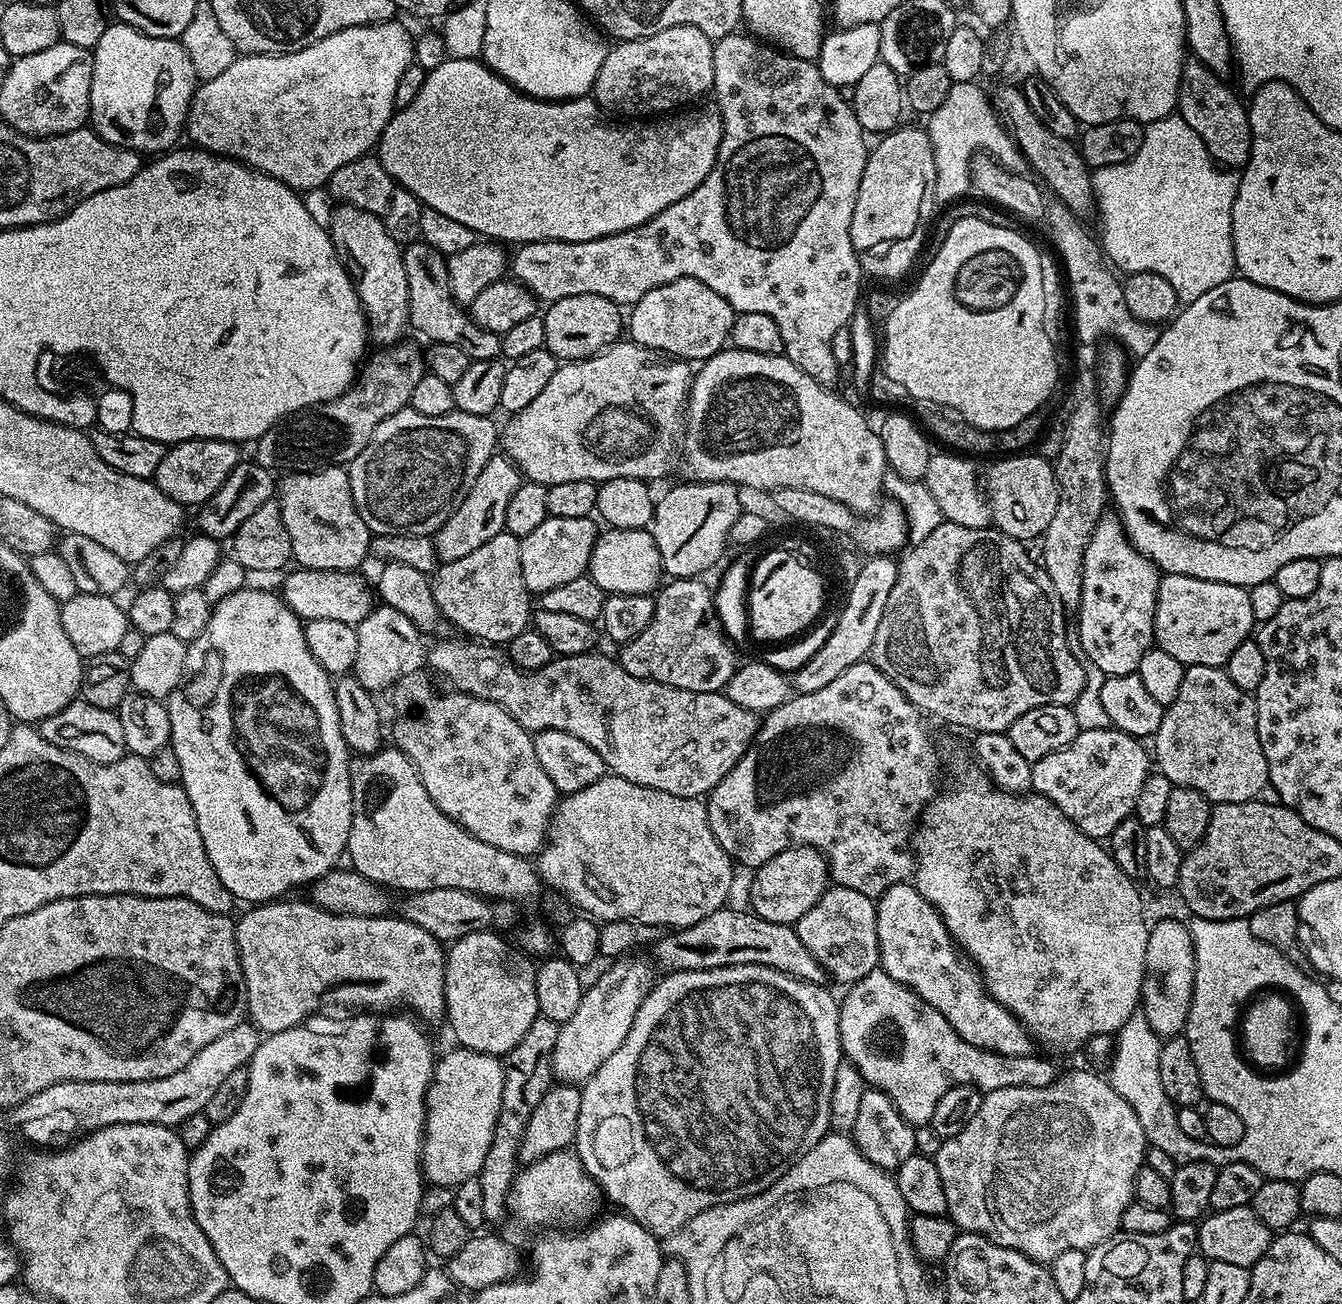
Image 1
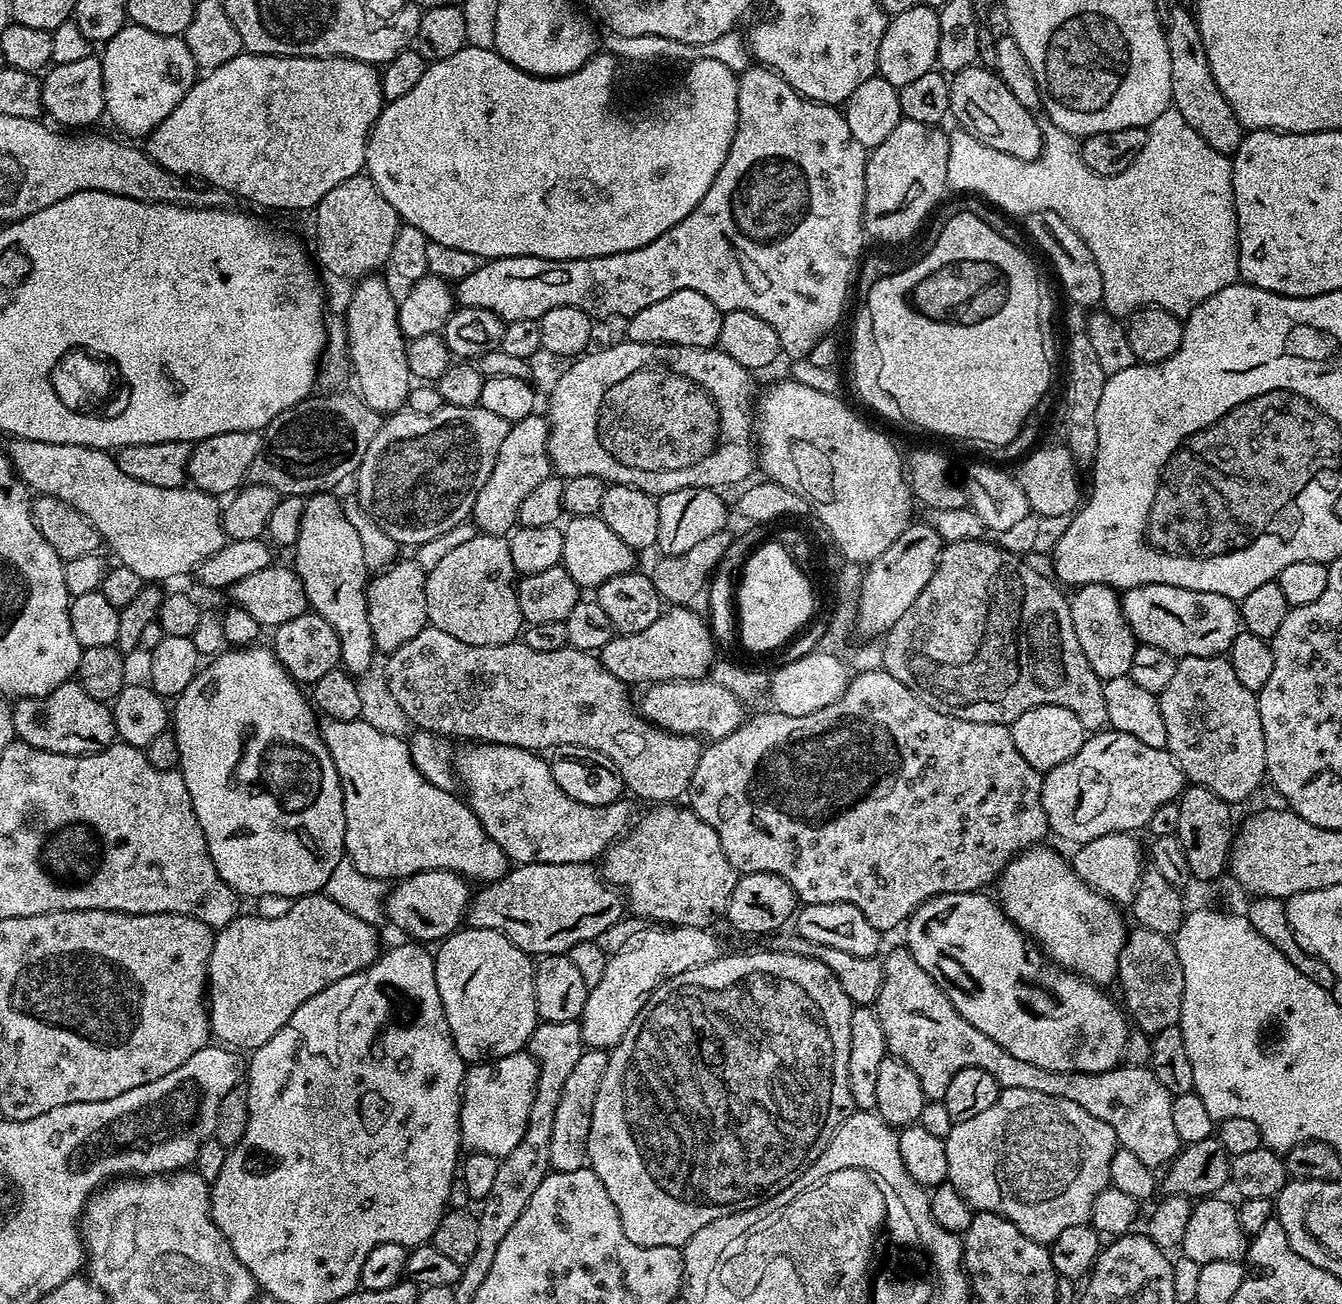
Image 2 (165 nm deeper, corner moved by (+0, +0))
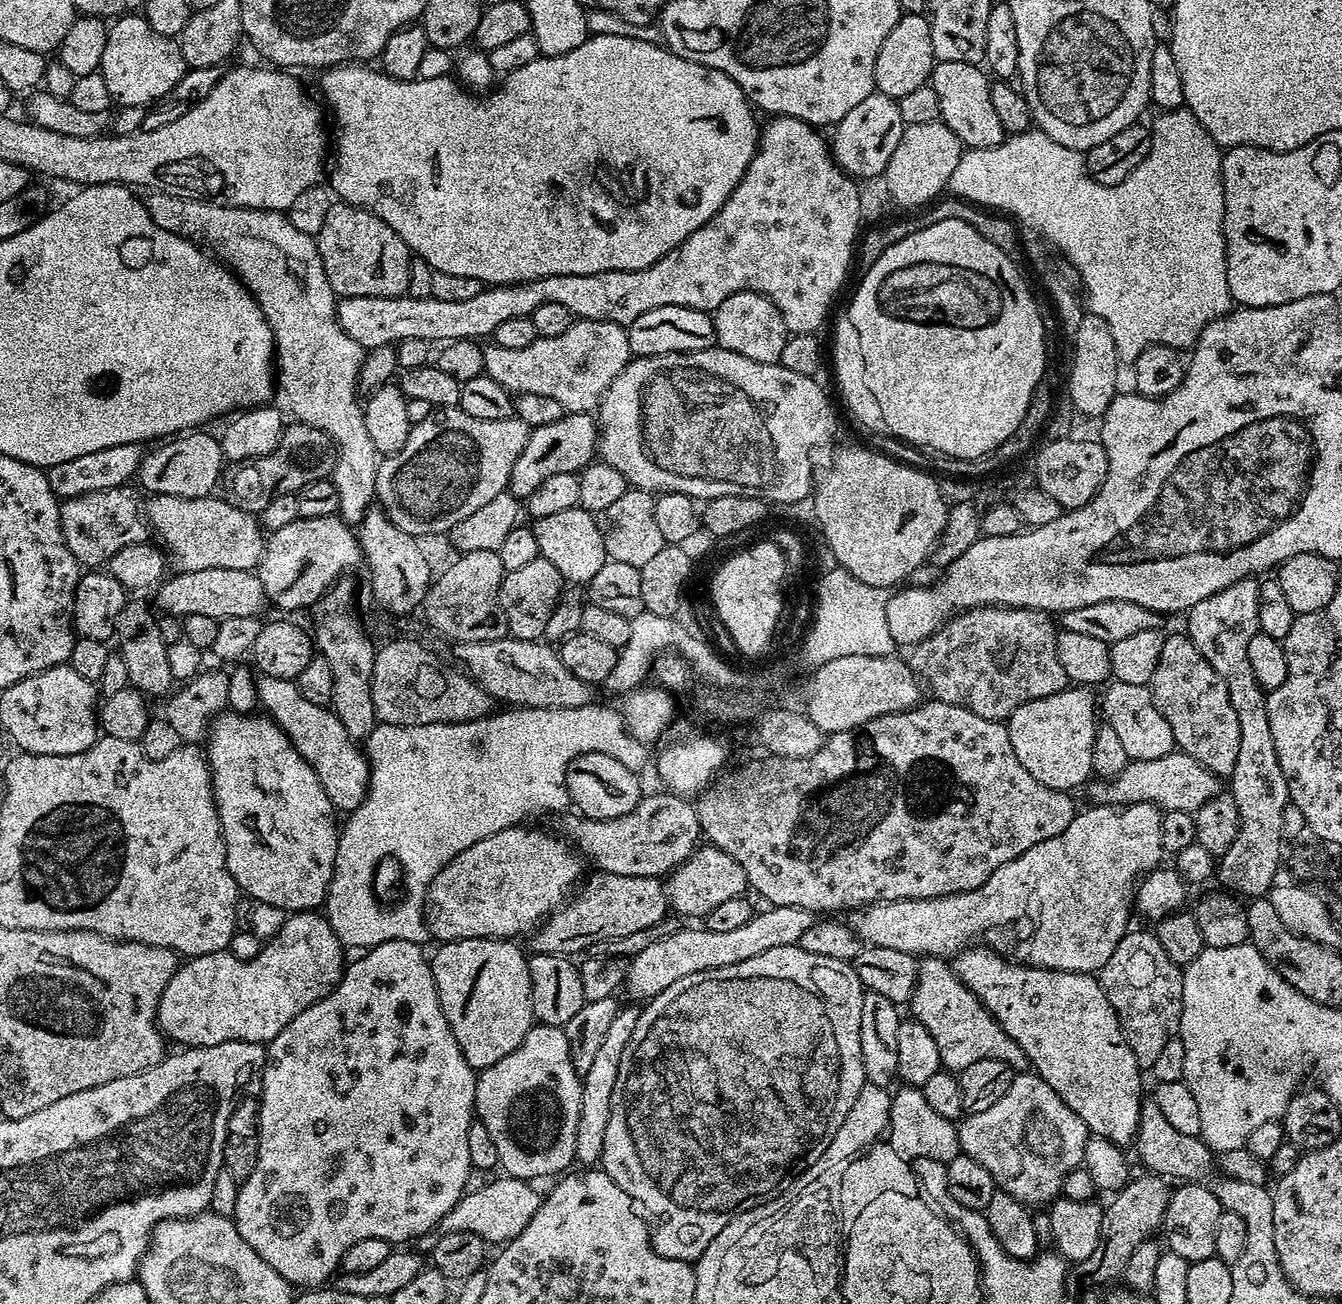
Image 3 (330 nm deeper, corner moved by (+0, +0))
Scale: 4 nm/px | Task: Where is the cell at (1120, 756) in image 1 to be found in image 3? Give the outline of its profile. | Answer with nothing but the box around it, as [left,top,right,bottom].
[1086,750,1221,813]

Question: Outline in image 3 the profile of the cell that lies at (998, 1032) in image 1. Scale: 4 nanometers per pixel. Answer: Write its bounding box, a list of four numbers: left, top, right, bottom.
[951,946,1142,1146]

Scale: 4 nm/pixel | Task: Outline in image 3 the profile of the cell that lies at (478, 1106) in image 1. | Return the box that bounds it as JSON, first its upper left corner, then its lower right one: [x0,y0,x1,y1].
[476,1023,582,1182]

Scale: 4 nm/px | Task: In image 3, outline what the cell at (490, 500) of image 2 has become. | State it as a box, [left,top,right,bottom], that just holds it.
[508,412,598,498]

